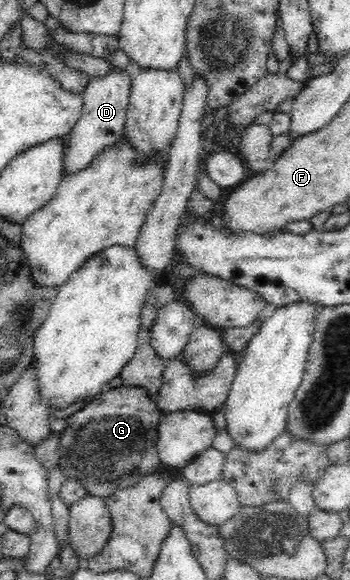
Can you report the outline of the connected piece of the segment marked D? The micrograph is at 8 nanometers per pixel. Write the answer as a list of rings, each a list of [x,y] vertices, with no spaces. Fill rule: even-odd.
[[[114,66],[112,71],[104,74],[104,77],[91,77],[84,89],[84,110],[80,120],[72,127],[72,132],[69,135],[69,147],[65,152],[64,157],[64,177],[69,176],[71,173],[76,173],[80,169],[87,168],[92,161],[92,158],[96,157],[102,149],[106,149],[108,145],[114,145],[116,141],[119,141],[124,133],[124,125],[127,123],[129,98],[131,95],[131,77],[130,73],[124,68],[117,69]]]

